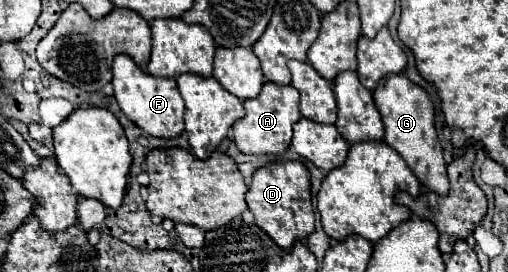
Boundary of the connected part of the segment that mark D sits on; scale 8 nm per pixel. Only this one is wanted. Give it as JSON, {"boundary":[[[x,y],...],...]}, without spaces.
{"boundary":[[[299,160],[269,162],[255,170],[247,192],[247,206],[255,214],[255,224],[265,230],[281,248],[307,238],[315,230],[315,212],[309,192],[309,170]]]}

